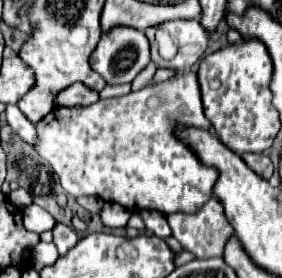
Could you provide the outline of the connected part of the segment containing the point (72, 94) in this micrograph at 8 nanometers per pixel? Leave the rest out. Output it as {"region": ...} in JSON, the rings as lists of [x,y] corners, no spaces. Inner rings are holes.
{"region":[[[71,84],[69,88],[61,90],[57,96],[55,96],[55,102],[53,102],[53,108],[83,108],[83,106],[89,106],[93,102],[99,100],[99,94],[85,88],[83,84]]]}

